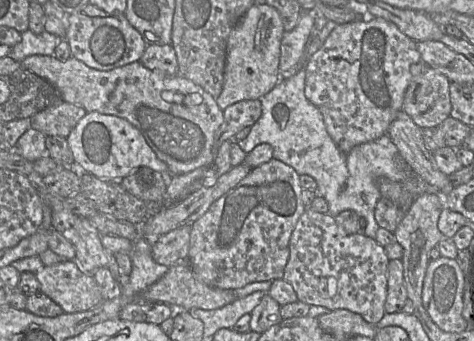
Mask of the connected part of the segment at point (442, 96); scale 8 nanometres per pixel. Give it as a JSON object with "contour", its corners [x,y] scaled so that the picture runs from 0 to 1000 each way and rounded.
{"contour":[[[895,182],[890,211],[869,226],[854,270],[848,323],[886,378],[924,372],[949,340],[954,317],[947,276],[949,243],[943,223],[922,211]]]}

